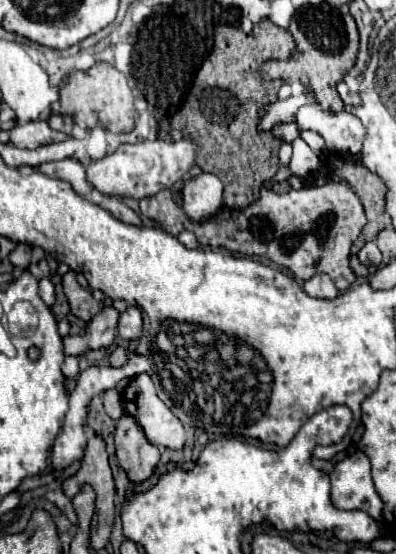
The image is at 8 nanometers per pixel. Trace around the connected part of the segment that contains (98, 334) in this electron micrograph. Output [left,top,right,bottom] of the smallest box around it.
[63,307,119,355]

